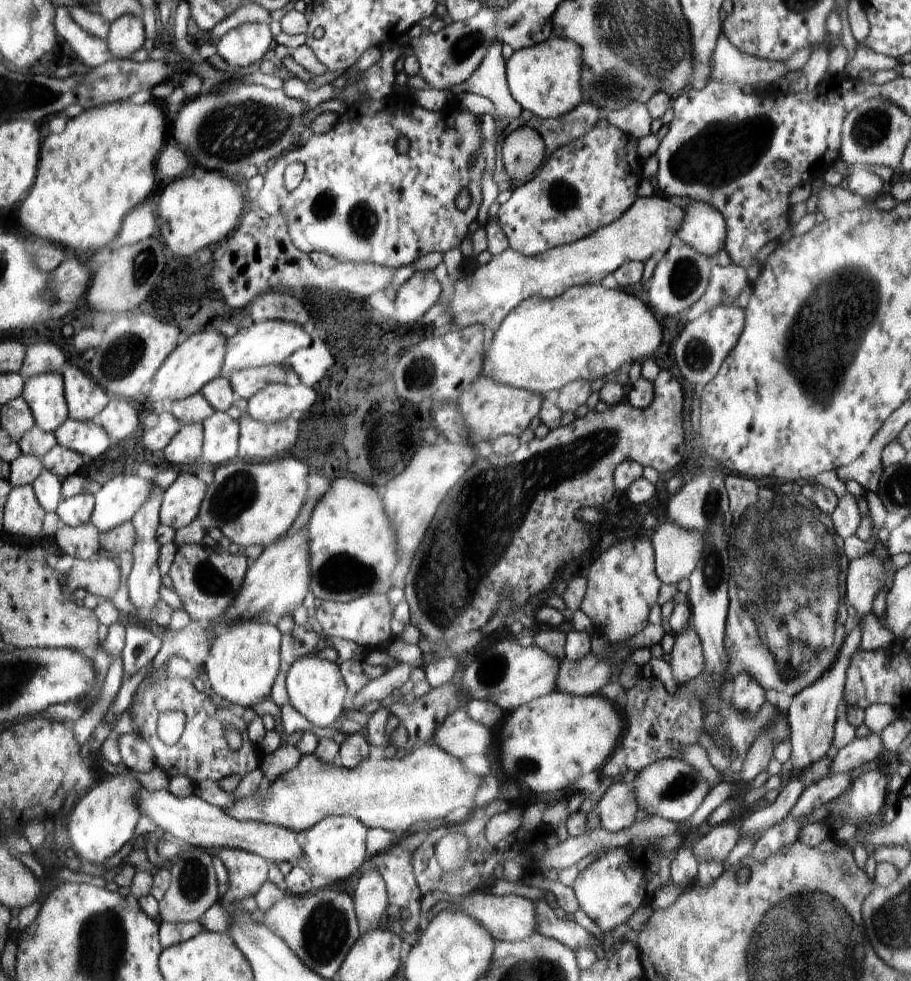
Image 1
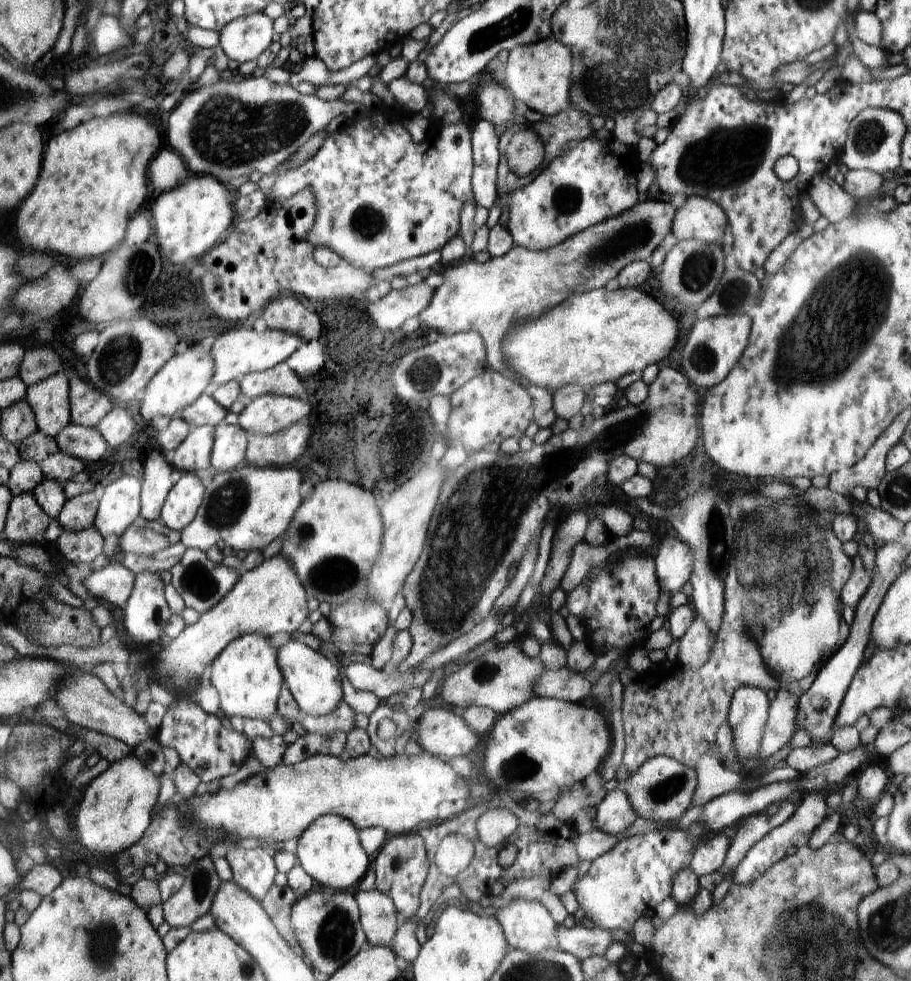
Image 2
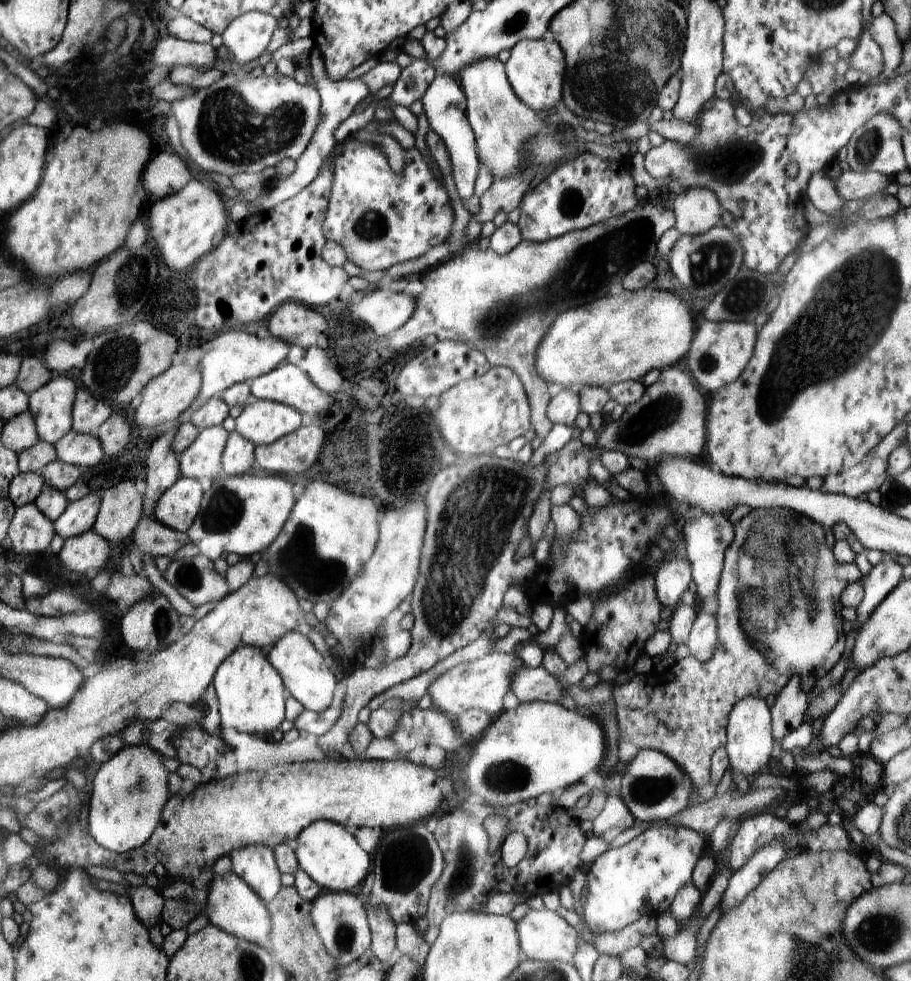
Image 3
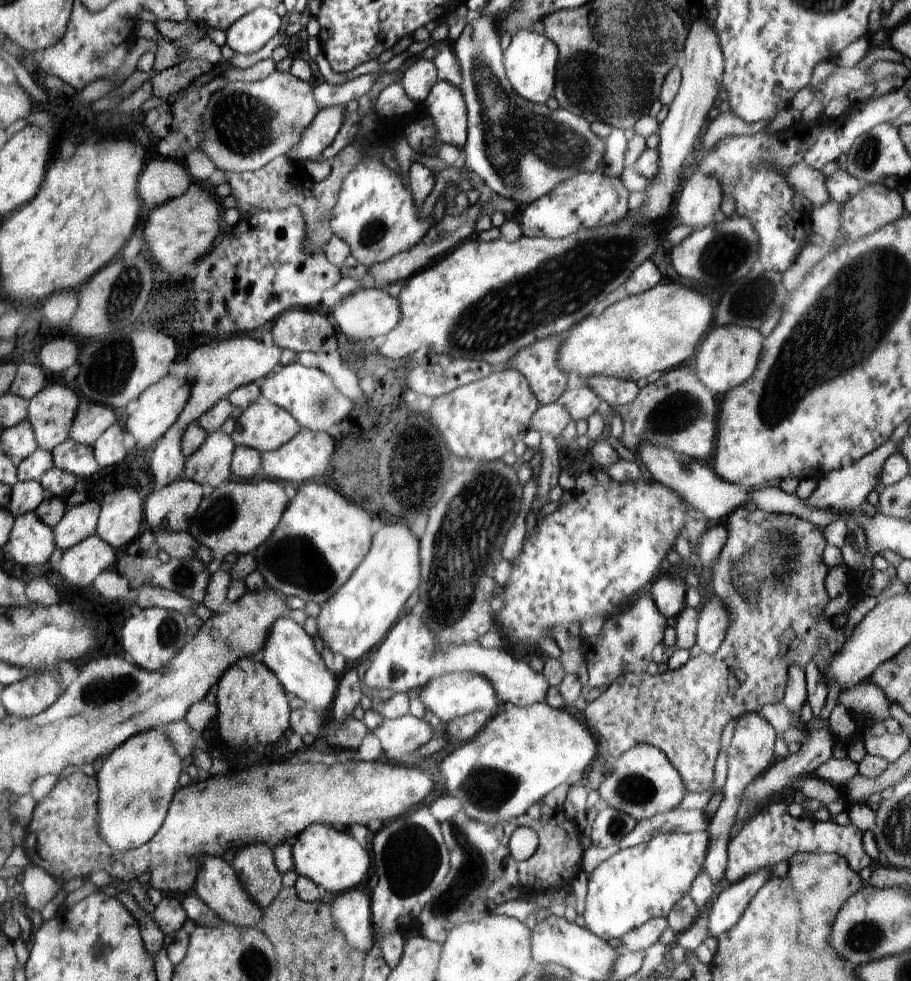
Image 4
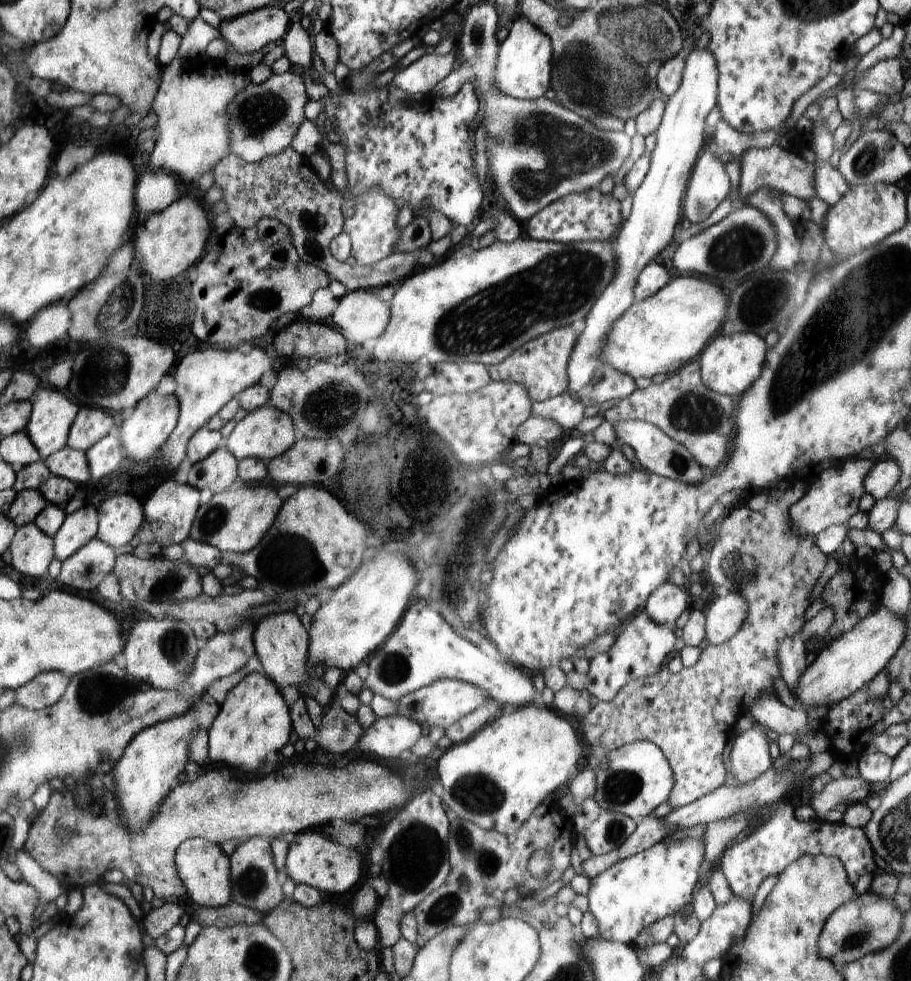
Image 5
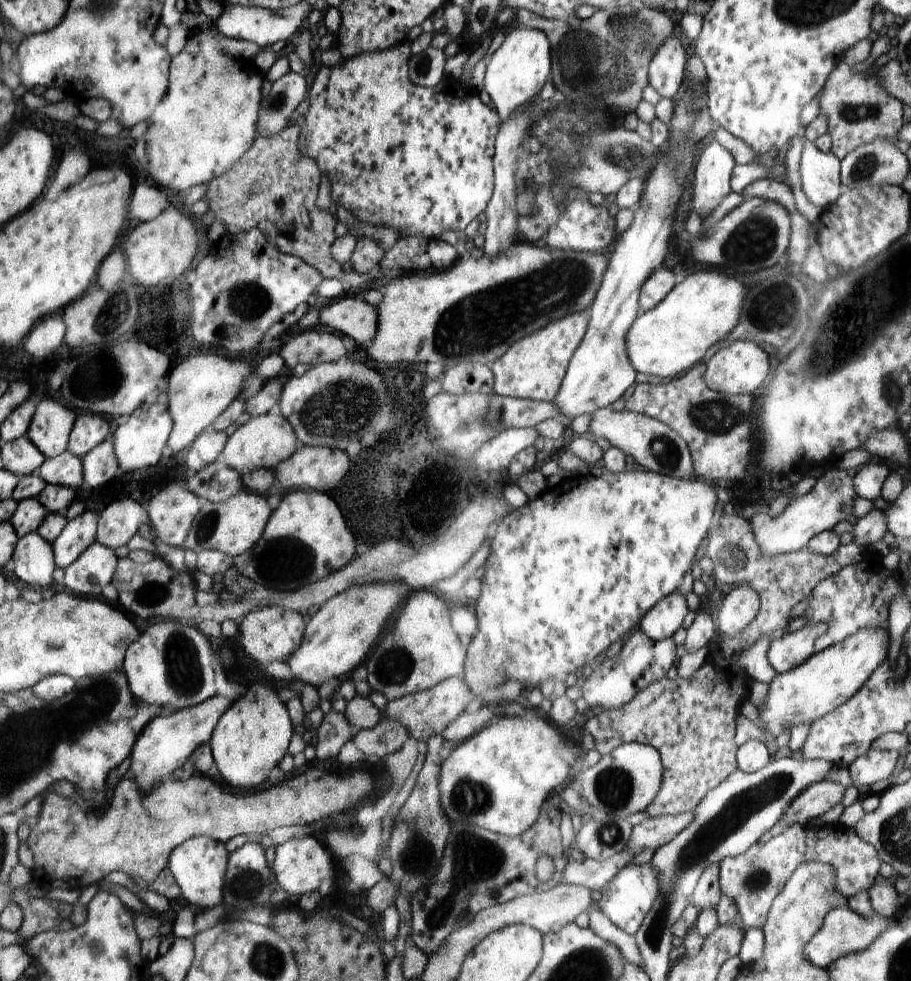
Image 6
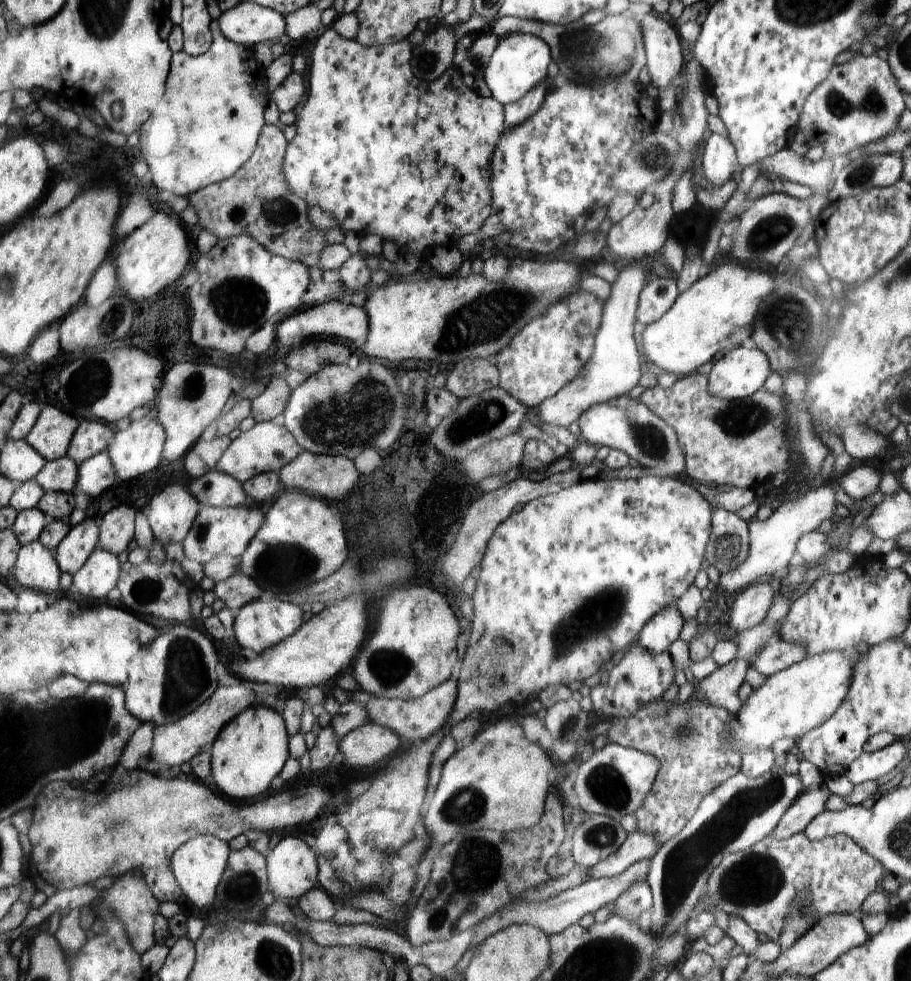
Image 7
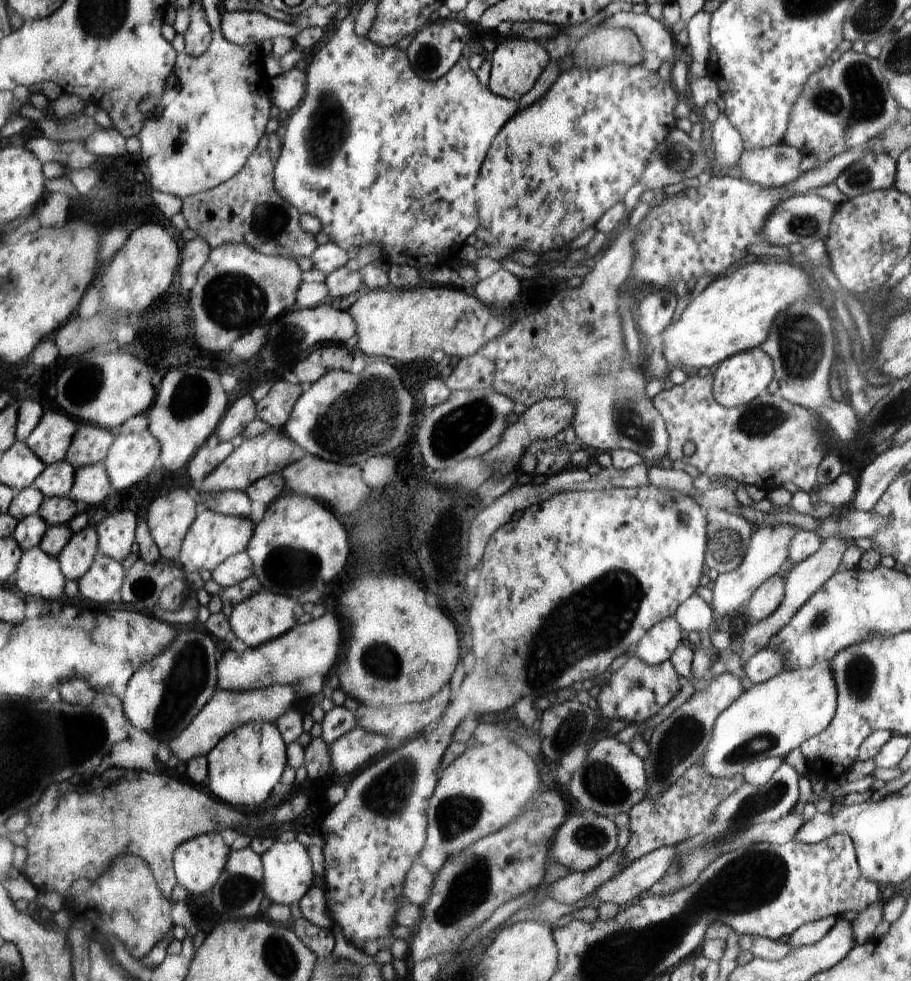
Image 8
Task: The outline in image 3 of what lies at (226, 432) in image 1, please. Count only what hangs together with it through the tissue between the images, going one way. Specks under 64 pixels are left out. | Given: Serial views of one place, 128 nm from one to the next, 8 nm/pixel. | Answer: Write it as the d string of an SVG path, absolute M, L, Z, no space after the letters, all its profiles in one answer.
M235 430L231 432L230 442L224 454L224 466L230 476L242 476L254 464L255 445L242 438Z

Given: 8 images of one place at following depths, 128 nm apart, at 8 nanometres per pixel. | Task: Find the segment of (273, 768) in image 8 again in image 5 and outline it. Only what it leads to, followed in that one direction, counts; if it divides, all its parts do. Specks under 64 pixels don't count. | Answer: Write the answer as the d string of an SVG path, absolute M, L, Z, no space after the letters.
M248 674L227 694L216 722L210 728L210 758L217 765L228 766L230 762L230 766L238 766L250 774L250 770L256 770L266 760L266 754L278 754L288 742L290 730L290 710L276 684L266 675Z

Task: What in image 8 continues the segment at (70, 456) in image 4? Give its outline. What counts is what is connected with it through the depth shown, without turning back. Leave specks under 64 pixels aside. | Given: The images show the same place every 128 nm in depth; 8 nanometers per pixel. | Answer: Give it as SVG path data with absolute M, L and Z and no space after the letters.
M67 460L48 465L36 485L48 498L68 498L76 484L77 471Z

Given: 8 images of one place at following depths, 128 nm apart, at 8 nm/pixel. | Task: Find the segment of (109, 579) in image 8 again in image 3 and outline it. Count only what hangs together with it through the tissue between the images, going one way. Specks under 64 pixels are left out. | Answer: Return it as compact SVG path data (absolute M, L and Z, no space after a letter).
M96 531L65 540L60 555L63 564L76 575L87 575L88 570L106 571L110 556L112 548L109 540Z

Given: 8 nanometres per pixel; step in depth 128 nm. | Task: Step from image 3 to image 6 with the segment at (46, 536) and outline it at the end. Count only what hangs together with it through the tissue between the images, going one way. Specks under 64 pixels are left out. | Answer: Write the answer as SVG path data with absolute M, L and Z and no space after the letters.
M32 532L28 536L21 537L20 544L18 544L16 554L14 555L14 561L17 576L34 587L47 588L57 582L55 576L59 566L54 545L39 532Z

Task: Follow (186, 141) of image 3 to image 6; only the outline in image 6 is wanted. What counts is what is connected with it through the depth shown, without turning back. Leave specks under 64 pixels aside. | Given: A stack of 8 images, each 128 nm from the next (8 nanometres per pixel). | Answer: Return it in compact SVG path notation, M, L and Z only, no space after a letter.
M288 71L272 82L264 108L258 110L257 134L274 136L288 127L296 106L306 96L306 84L302 74Z

